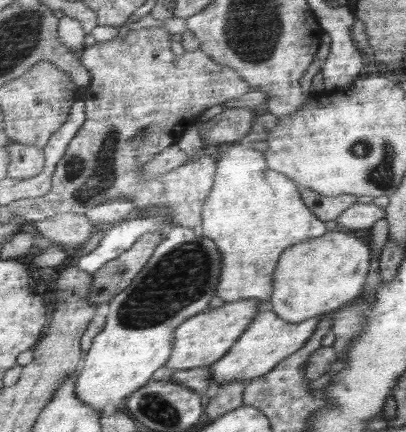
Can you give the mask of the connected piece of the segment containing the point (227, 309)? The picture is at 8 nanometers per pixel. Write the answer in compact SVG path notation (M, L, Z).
M245 298L223 306L207 309L181 323L175 331L173 351L165 366L175 370L186 370L194 367L208 366L219 362L236 342L239 341L255 317L262 311L262 303L257 298Z

